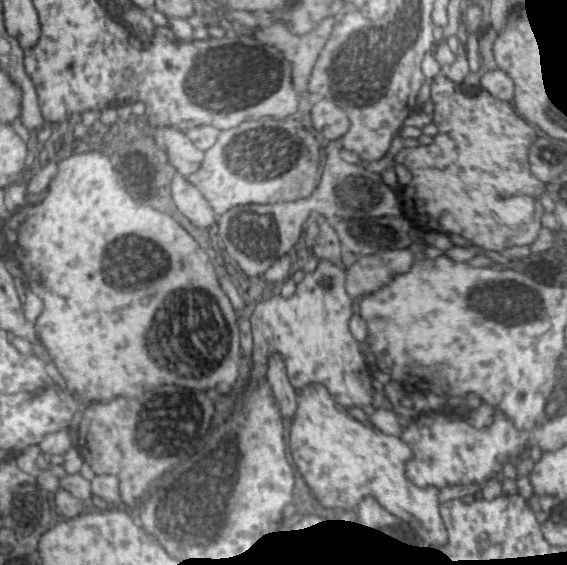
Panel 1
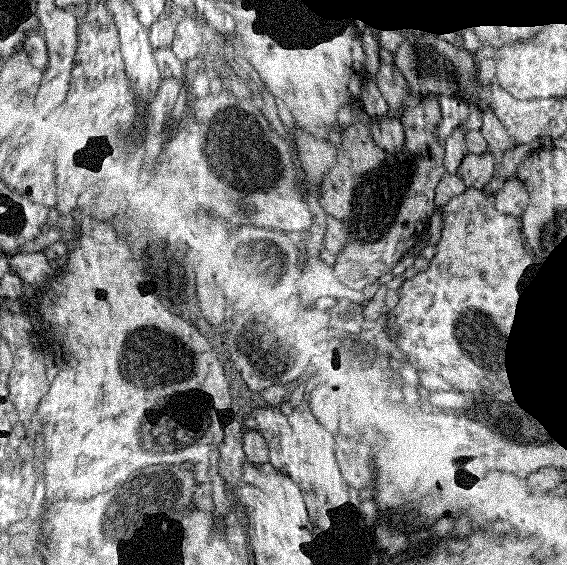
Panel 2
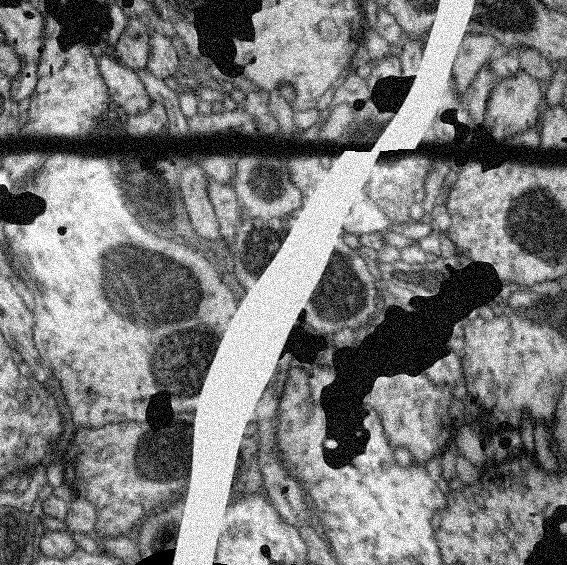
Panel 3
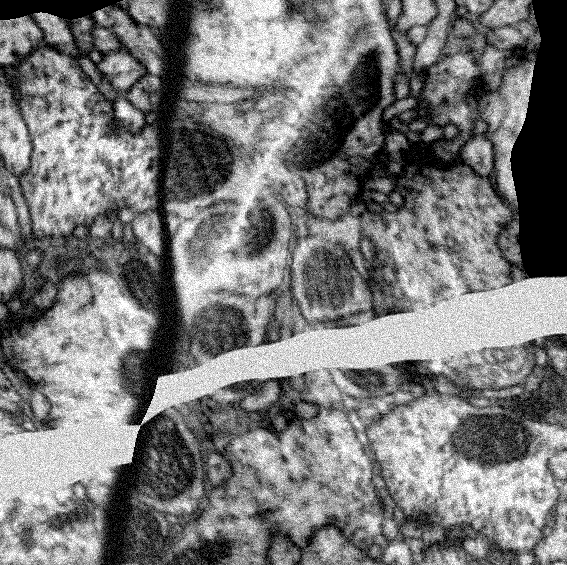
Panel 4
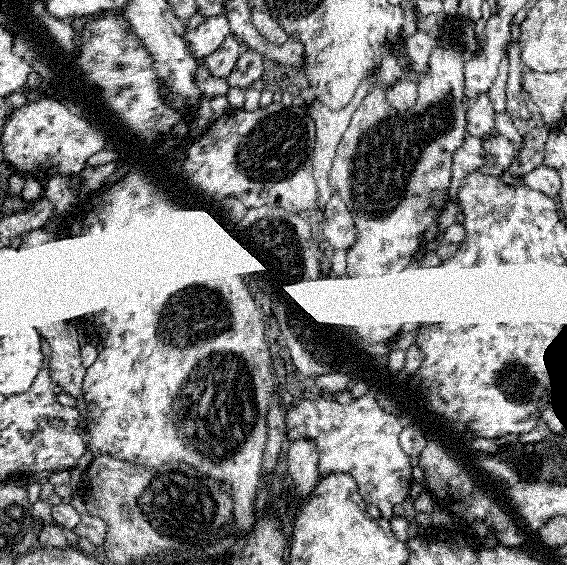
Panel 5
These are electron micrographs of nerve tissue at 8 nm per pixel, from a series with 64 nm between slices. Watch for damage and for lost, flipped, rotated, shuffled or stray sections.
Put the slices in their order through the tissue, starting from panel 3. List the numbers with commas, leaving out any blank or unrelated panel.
3, 2, 5, 1, 4

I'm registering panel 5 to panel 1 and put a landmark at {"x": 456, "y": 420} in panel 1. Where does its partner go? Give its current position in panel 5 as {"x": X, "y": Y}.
{"x": 463, "y": 549}

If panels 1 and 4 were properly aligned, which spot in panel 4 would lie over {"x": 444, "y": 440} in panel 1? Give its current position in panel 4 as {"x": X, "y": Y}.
{"x": 443, "y": 564}

